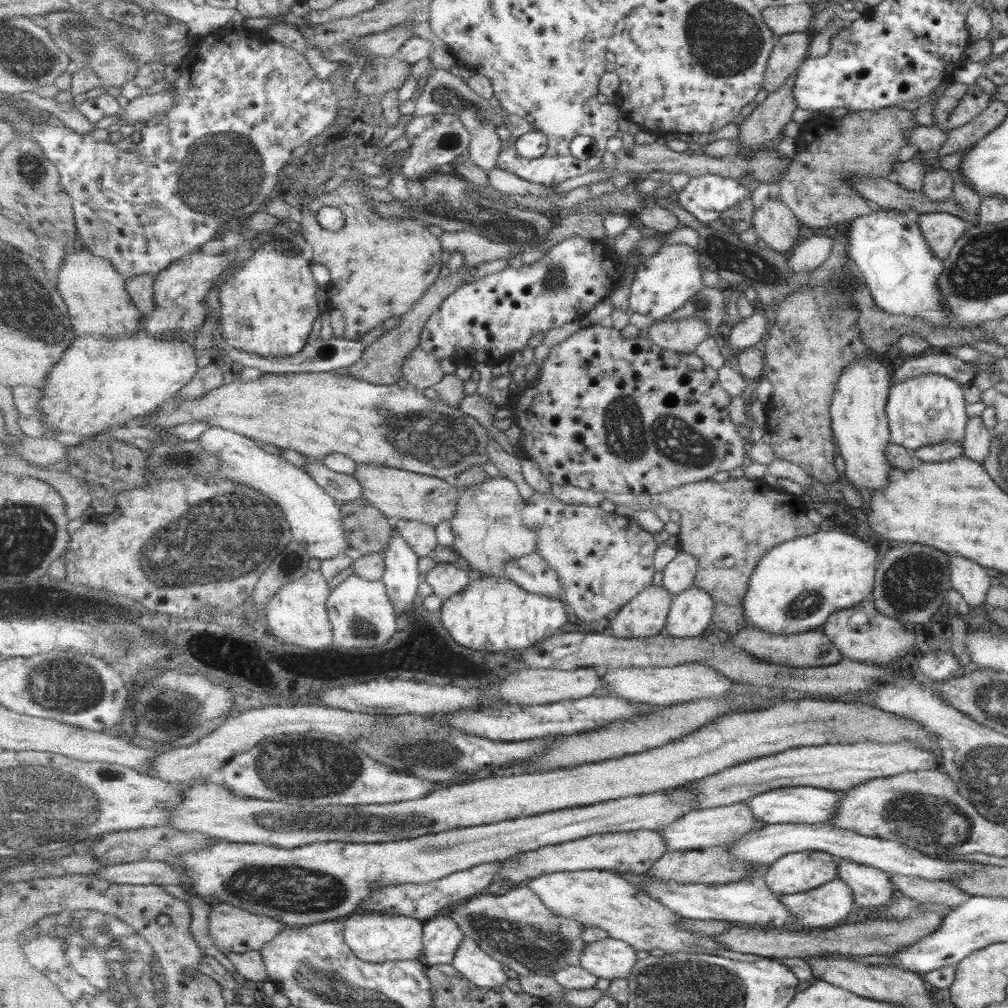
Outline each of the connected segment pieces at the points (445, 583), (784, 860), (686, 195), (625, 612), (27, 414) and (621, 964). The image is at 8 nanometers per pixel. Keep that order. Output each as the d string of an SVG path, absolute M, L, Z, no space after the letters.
M438 563L427 573L426 581L433 587L434 593L445 602L465 590L475 576L465 564Z
M794 852L774 860L761 877L778 895L806 892L835 880L837 862L834 855L826 852Z
M706 174L702 176L692 177L690 184L680 193L681 205L694 214L701 223L705 225L718 220L720 212L724 212L726 208L734 206L736 202L740 202L742 198L748 196L748 190L742 188L738 184L738 179L734 180L730 177L724 177L715 174Z
M664 585L651 586L641 592L630 605L626 605L621 611L617 612L611 624L606 624L609 633L617 637L653 637L666 633L669 616L673 608L676 596Z
M18 386L12 388L15 406L20 412L18 422L29 436L34 438L56 438L61 432L47 422L41 409L44 400L44 390L34 386Z
M608 938L586 944L582 966L600 978L629 978L639 963L638 950L624 940Z

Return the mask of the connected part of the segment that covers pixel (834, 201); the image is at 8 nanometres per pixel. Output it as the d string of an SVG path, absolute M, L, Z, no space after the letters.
M886 107L876 110L850 111L835 119L819 117L801 125L796 155L779 180L779 199L805 226L816 229L833 224L847 224L867 214L870 205L851 186L856 175L876 175L887 179L893 164L900 163L894 150L909 144L908 132L919 126L912 110Z

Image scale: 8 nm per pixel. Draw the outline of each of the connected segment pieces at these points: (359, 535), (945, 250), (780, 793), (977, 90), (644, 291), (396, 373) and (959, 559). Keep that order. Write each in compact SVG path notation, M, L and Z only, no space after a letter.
M366 498L344 502L341 509L354 554L385 554L395 531L392 519Z
M931 212L915 215L916 221L934 256L945 259L955 242L970 223L947 212Z
M792 786L757 794L743 803L748 805L748 808L752 810L752 816L762 824L826 824L832 823L834 813L836 813L836 803L841 795L841 793L830 789Z
M969 85L968 92L954 107L947 120L947 128L954 130L968 124L977 114L980 114L992 101L979 86Z
M664 244L638 268L631 286L630 307L633 311L651 316L656 322L680 311L704 287L702 266L697 247L689 244Z
M479 264L479 266L468 268L463 265L458 273L448 275L444 277L444 279L438 280L436 284L433 284L430 290L423 296L421 302L419 302L411 312L402 316L402 325L398 326L398 329L386 332L380 339L366 348L366 353L364 353L362 360L354 364L354 366L349 367L347 375L367 380L372 384L399 384L400 379L404 376L402 370L404 362L406 358L414 353L415 349L421 347L422 334L426 331L426 326L428 322L431 321L432 316L441 309L441 305L451 294L454 294L465 284L467 278L473 275L473 270L481 266L482 264Z
M950 554L949 569L951 587L960 592L968 608L977 612L978 606L986 603L988 589L995 583L990 581L986 568L963 556Z

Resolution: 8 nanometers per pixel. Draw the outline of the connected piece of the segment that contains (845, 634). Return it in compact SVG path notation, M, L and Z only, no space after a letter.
M871 598L862 600L862 603L854 604L851 608L833 612L823 625L823 633L841 654L858 662L896 665L910 648L916 649L921 645L921 632L904 626L894 617L883 615L876 610Z

